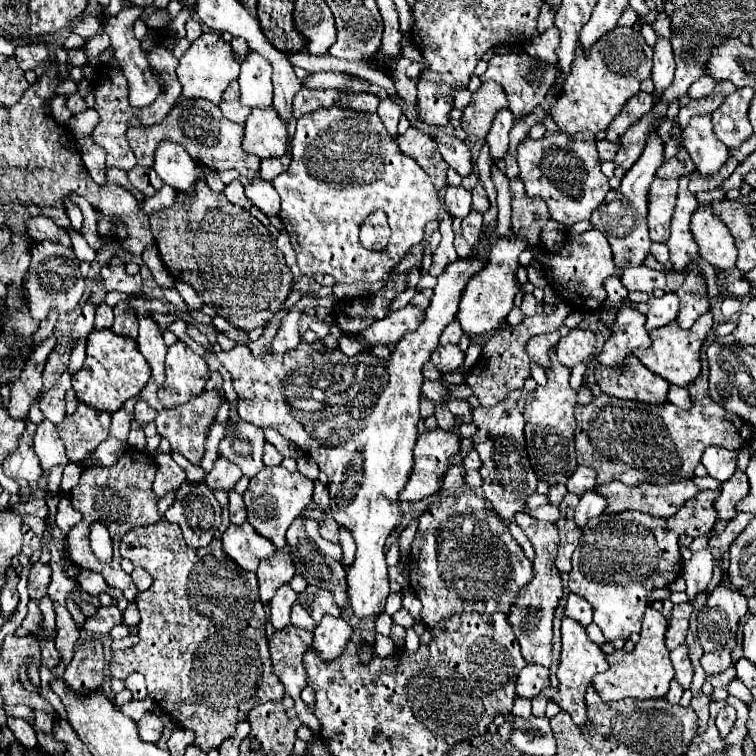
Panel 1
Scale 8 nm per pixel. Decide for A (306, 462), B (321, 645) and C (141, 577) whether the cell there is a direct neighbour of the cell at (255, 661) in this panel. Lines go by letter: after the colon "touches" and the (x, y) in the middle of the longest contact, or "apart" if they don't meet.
A: apart
B: apart
C: touches (149, 574)

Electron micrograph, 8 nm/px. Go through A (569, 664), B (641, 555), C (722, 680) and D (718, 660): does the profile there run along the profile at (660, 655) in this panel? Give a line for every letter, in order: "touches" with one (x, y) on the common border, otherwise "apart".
A: touches (601, 671)
B: touches (641, 619)
C: apart
D: apart

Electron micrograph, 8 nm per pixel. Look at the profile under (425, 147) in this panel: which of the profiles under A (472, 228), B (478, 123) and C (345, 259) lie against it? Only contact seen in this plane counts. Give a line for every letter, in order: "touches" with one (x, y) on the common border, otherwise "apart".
A: apart
B: apart
C: touches (416, 163)

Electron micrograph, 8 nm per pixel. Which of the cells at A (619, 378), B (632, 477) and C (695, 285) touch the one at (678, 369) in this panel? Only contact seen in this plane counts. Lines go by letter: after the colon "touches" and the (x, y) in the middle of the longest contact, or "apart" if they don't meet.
A: touches (651, 370)
B: touches (694, 380)
C: touches (692, 324)

